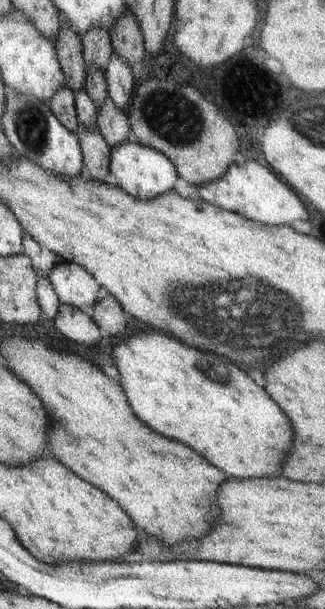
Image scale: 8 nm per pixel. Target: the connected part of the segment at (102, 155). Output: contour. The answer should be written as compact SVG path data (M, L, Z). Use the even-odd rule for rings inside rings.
M79 125L78 135L83 163L90 172L90 178L104 181L110 186L116 185L109 170L111 148L100 133L100 129L97 126L86 129L84 125Z

